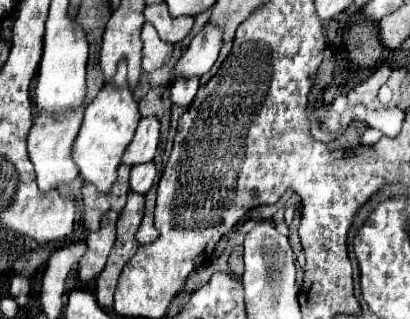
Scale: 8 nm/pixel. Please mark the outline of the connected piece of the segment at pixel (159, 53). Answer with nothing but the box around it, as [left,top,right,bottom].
[141,24,173,74]

